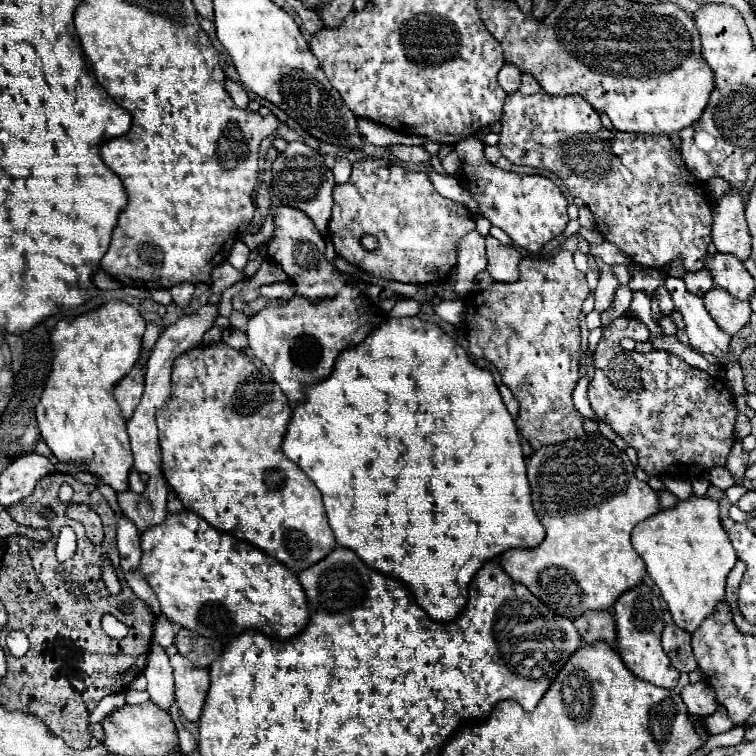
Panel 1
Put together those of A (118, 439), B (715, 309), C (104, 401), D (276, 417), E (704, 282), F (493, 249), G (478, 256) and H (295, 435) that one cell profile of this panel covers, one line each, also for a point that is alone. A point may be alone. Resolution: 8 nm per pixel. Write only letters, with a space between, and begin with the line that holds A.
A C
B
D
E
F
G
H

